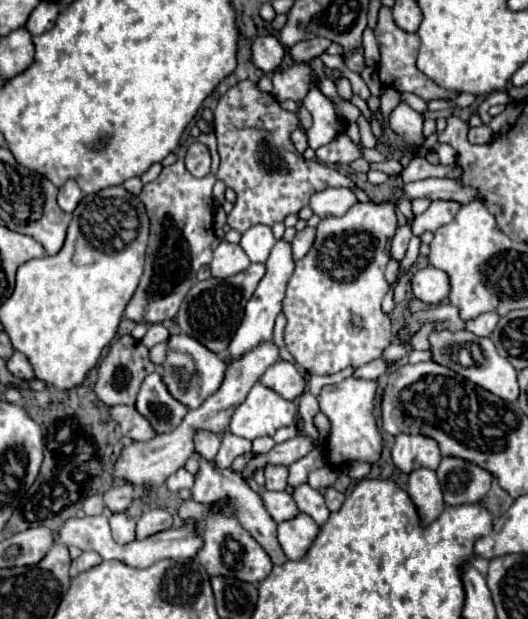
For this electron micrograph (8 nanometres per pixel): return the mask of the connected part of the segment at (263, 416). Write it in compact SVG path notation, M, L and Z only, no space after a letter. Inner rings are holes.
M260 382L248 392L246 400L234 410L228 432L254 440L258 436L274 436L278 428L290 426L298 414L298 408L282 400L274 390Z

